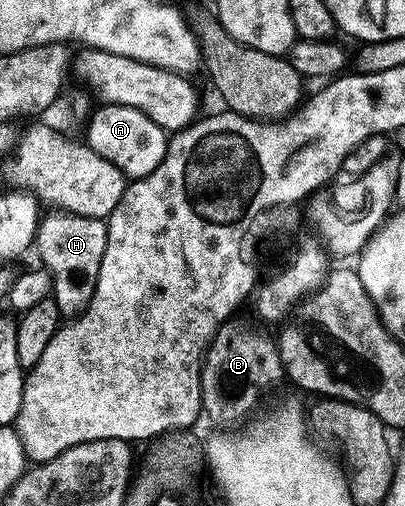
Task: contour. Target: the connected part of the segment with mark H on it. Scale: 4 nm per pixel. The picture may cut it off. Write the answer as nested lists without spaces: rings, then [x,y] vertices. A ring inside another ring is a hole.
[[[52,210],[41,215],[36,226],[34,252],[40,255],[43,271],[52,278],[51,299],[60,308],[61,317],[72,318],[84,311],[94,294],[102,254],[106,254],[108,225],[101,217],[86,216],[71,210]]]

